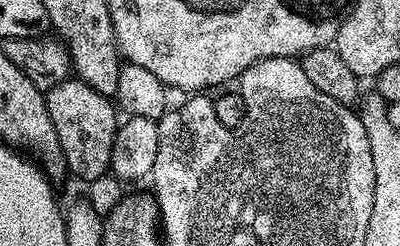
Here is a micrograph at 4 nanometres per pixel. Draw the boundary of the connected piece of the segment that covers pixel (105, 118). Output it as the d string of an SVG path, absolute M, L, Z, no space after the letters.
M77 77L65 79L60 85L45 92L45 97L48 117L52 117L52 126L56 128L56 137L60 141L67 172L83 179L83 184L86 185L107 174L110 171L113 141L116 140L120 122L115 104Z

